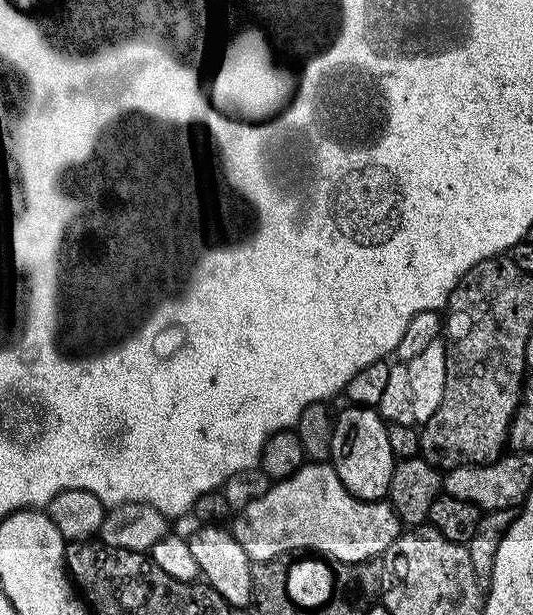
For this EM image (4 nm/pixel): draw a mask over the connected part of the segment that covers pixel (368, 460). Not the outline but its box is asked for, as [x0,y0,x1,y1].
[332,405,394,502]

